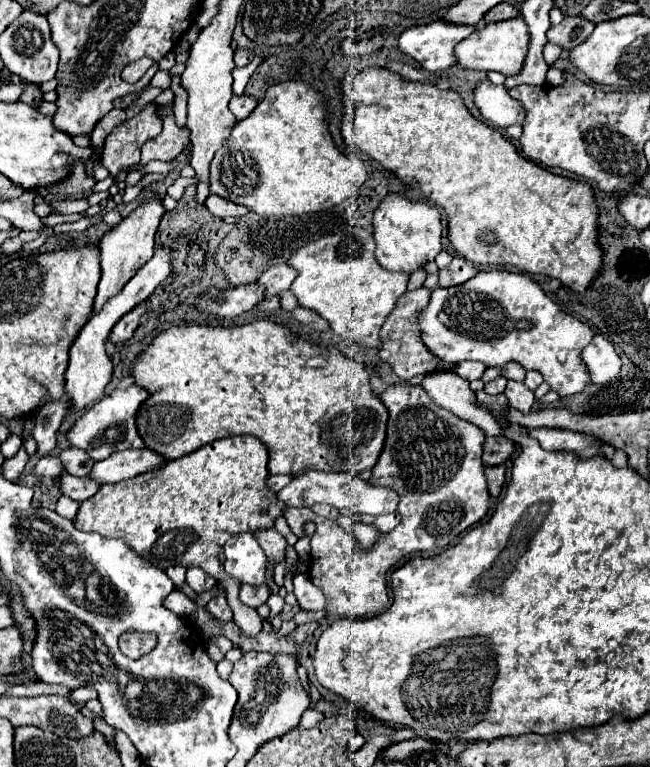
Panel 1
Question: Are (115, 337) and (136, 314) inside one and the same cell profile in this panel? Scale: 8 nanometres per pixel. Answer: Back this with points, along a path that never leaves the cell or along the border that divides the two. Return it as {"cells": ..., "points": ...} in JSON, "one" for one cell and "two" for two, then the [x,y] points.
{"cells":"one","points":[[126,335]]}

